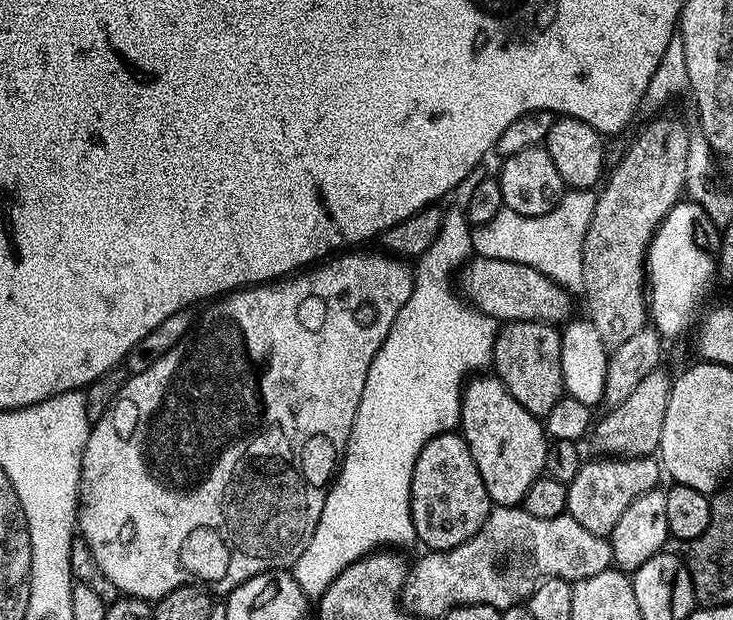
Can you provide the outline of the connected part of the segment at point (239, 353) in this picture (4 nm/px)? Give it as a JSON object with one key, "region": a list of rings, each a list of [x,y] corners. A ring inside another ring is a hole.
{"region":[[[348,250],[335,258],[329,259],[327,262],[317,263],[311,270],[301,271],[291,278],[284,278],[279,282],[265,282],[259,286],[248,286],[243,290],[233,290],[213,299],[205,307],[209,308],[201,316],[197,315],[195,317],[192,327],[188,329],[188,335],[183,336],[170,350],[166,350],[166,354],[162,354],[162,358],[158,358],[158,362],[154,362],[154,366],[129,375],[128,380],[122,386],[122,390],[112,399],[112,405],[105,410],[102,418],[98,418],[91,425],[88,441],[82,454],[82,466],[80,467],[78,532],[90,546],[94,558],[98,561],[98,566],[102,566],[102,574],[106,574],[106,578],[110,578],[114,582],[117,593],[124,596],[137,596],[140,600],[155,602],[162,599],[166,594],[170,594],[170,590],[174,590],[180,584],[199,584],[207,586],[213,593],[219,594],[219,592],[223,592],[223,594],[228,594],[240,584],[247,582],[252,576],[261,575],[263,572],[270,572],[273,569],[291,569],[295,565],[296,559],[302,554],[302,550],[306,550],[306,546],[320,521],[324,497],[330,487],[330,481],[338,468],[338,450],[348,447],[348,439],[352,433],[354,418],[358,414],[358,402],[362,402],[362,390],[366,386],[366,374],[370,370],[370,362],[378,354],[380,343],[386,338],[386,334],[390,334],[390,326],[394,322],[394,318],[398,318],[398,310],[402,310],[402,306],[406,306],[414,283],[413,269],[409,265],[407,268],[404,265],[407,263],[401,257],[378,250],[377,252],[360,251],[364,250]]]}

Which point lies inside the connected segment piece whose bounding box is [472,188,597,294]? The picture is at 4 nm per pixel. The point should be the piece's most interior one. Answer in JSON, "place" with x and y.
{"place":[553,243]}

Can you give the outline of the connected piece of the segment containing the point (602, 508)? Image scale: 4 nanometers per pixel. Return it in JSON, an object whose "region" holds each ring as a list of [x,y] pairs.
{"region":[[[655,455],[592,459],[596,460],[585,459],[578,474],[574,474],[572,481],[567,484],[567,515],[572,516],[578,526],[590,530],[590,534],[608,538],[634,498],[642,498],[642,494],[661,487],[662,464]]]}

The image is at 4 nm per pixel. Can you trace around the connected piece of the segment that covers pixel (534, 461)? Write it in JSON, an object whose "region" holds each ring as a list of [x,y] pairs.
{"region":[[[480,374],[469,379],[462,389],[458,428],[478,466],[478,474],[482,474],[489,501],[496,506],[519,505],[526,490],[530,490],[530,482],[544,472],[550,440],[543,423],[518,406],[495,375]]]}

